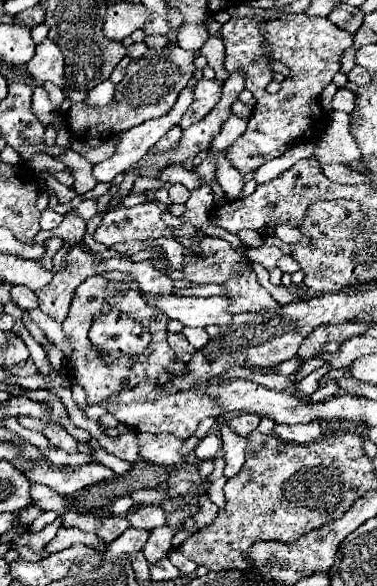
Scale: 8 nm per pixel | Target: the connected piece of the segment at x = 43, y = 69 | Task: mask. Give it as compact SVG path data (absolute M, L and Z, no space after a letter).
M44 39L42 45L36 47L36 55L30 59L28 75L32 75L38 81L52 81L66 93L66 99L62 103L62 111L70 107L70 89L64 85L64 57L58 45L50 39Z

